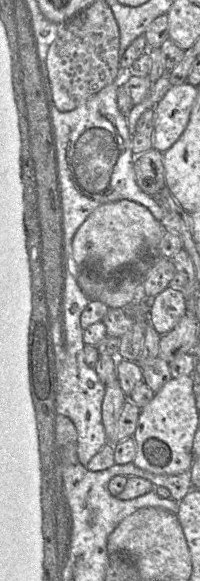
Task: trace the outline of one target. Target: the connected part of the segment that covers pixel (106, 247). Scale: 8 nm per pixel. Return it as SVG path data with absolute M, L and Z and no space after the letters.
M131 200L106 203L96 208L79 227L73 238L73 256L78 276L86 264L95 265L102 276L118 273L146 254L160 254L159 248L167 230L148 208Z

